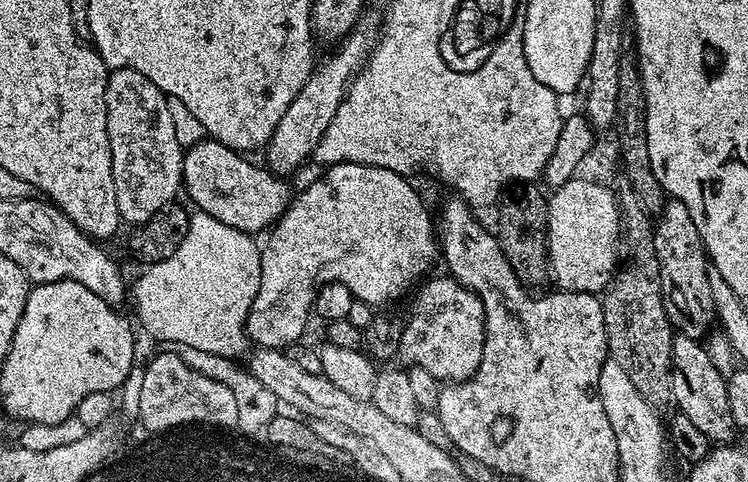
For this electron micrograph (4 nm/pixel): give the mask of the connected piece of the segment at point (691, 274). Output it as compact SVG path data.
M669 199L658 213L652 237L666 314L674 318L675 327L681 333L700 334L698 332L703 328L713 327L716 324L716 310L714 297L710 294L710 257L704 250L698 226L694 226L694 218L690 218L690 210L686 210L682 202Z

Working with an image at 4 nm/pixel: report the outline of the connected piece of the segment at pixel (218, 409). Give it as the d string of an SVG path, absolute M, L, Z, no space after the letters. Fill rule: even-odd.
M164 350L144 366L142 392L142 418L153 429L172 428L185 421L201 418L211 426L223 430L236 428L238 422L238 405L234 394L220 382L199 374L186 362L182 362L179 353Z

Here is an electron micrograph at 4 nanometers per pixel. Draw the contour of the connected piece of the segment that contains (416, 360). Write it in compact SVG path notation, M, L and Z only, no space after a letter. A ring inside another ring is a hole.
M441 274L437 280L428 278L419 285L415 293L416 301L412 304L412 313L408 321L403 321L400 329L399 359L404 359L406 365L422 367L429 371L434 379L439 382L459 382L469 380L478 370L482 362L484 349L484 307L482 302L470 291L463 288L460 283L447 274Z

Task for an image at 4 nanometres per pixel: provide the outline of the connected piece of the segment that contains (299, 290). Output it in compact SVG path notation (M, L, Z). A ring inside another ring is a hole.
M333 164L321 172L317 180L291 197L288 209L263 237L260 285L246 325L246 335L253 345L287 350L297 343L308 324L308 312L310 316L313 311L316 291L323 284L342 282L353 298L373 306L392 304L411 293L431 273L432 263L437 263L438 228L433 213L428 213L407 175L369 164Z

